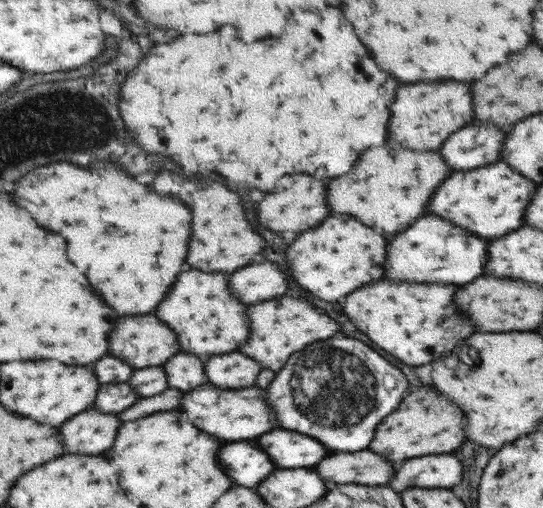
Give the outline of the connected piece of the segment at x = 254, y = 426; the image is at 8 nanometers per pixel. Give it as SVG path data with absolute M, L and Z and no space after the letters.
M209 382L185 391L177 411L185 413L185 418L193 422L193 425L213 437L219 437L221 441L251 441L261 434L267 434L269 430L277 429L277 413L273 413L265 398L267 398L267 389L257 385L247 386L244 389L222 389Z

